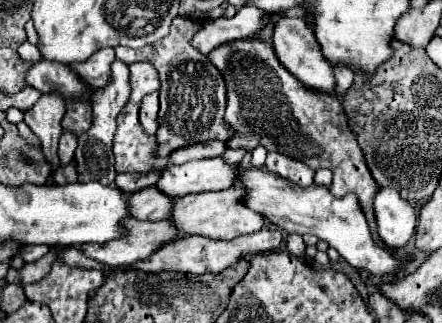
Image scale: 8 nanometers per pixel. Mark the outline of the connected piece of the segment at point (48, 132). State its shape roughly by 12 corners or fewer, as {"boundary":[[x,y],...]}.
{"boundary":[[58,91],[44,93],[24,113],[42,141],[46,161],[60,167],[56,149],[66,113]]}

